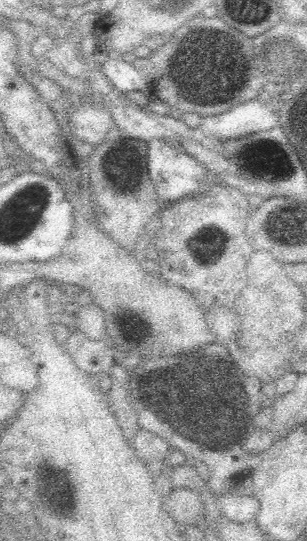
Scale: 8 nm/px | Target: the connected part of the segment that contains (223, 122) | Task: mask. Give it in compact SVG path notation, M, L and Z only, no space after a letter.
M265 98L238 104L220 116L208 118L200 126L202 126L202 130L218 136L220 140L238 138L238 136L246 136L246 134L254 134L254 132L266 132L272 126L276 126L279 114L276 114L278 107L270 106L272 100L261 101L263 99Z

